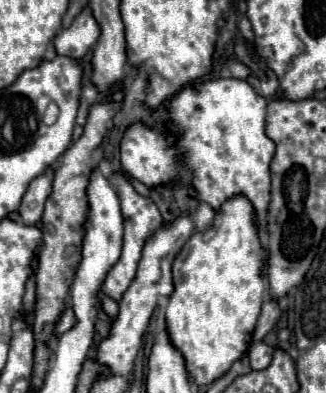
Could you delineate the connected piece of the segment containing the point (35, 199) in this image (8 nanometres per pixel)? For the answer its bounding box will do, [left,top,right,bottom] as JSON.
[18,169,52,225]

